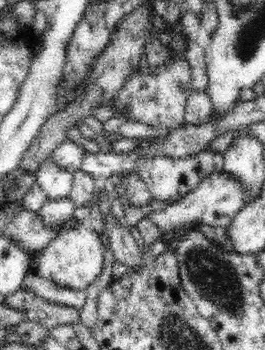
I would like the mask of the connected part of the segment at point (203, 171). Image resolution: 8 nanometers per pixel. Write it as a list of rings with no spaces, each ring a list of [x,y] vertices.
[[[206,150],[195,156],[187,158],[167,158],[167,156],[156,156],[151,160],[140,160],[134,167],[132,173],[137,173],[140,179],[146,184],[146,191],[150,192],[153,200],[168,203],[168,201],[177,202],[187,193],[196,189],[201,181],[209,175],[222,172],[224,167],[224,155],[219,151]]]

